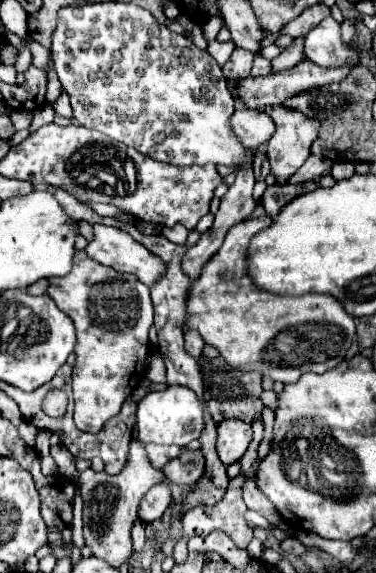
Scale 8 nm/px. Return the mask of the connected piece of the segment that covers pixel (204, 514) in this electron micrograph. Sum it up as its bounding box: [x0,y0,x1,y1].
[182,446,258,550]

